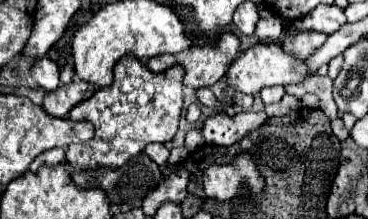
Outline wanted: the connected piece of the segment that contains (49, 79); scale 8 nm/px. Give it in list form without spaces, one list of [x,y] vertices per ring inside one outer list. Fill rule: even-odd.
[[[41,58],[35,62],[35,66],[31,68],[31,76],[33,80],[45,90],[45,92],[51,92],[55,88],[59,88],[59,68],[57,64],[51,60],[51,58]]]

